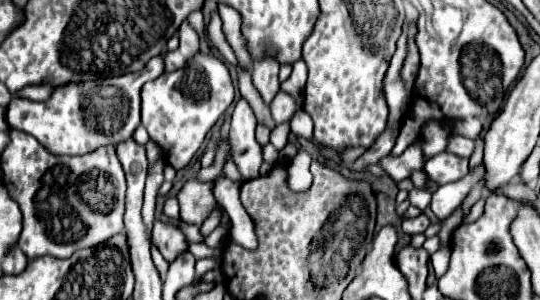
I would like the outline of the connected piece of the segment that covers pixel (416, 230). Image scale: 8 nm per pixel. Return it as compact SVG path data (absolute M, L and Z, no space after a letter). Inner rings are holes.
M421 214L421 216L417 216L417 218L407 218L407 220L403 220L401 228L403 228L405 234L413 236L413 234L423 234L423 232L429 228L429 224L431 224L431 220L429 220L425 214Z

